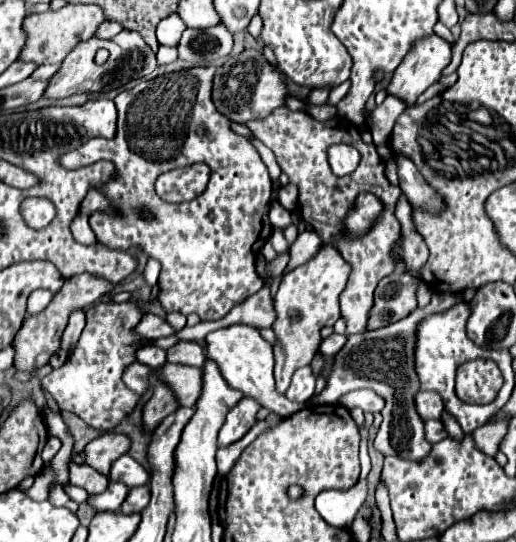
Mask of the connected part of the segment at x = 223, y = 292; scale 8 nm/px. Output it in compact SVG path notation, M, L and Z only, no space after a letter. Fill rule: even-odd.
M197 66L173 74L163 74L153 80L145 80L131 90L115 96L119 110L117 134L111 140L89 138L79 148L63 154L59 158L61 166L87 166L97 160L111 160L115 164L115 174L105 186L99 188L115 208L115 214L93 212L89 224L97 240L113 250L127 252L133 246L139 246L149 258L161 262L159 274L159 294L157 300L165 312L181 314L199 314L201 320L221 320L233 306L241 304L247 296L255 294L263 282L255 272L257 246L271 238L273 226L269 222L269 204L271 204L271 178L261 156L253 144L235 134L229 126L229 120L217 112L211 100L215 66ZM195 162L205 162L211 168L211 178L207 190L191 202L167 204L155 192L155 180L179 166L191 166Z

